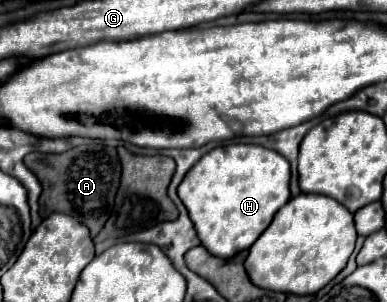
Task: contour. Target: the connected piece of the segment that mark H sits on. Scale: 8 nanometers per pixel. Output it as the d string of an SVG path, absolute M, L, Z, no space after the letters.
M231 144L217 146L207 152L179 184L177 190L181 202L185 204L201 244L219 258L231 258L241 250L251 248L251 244L263 234L271 224L275 212L289 200L289 162L275 150L257 146L257 144Z

